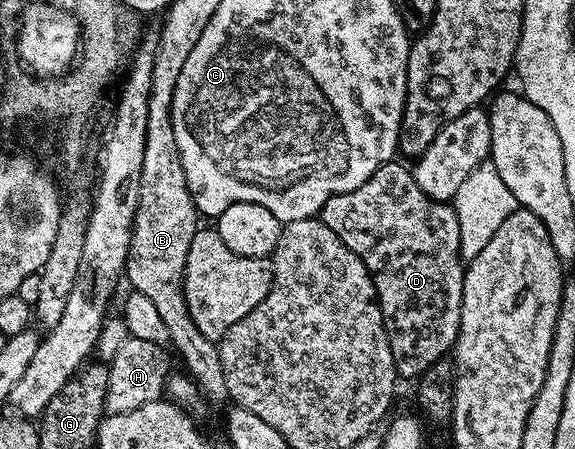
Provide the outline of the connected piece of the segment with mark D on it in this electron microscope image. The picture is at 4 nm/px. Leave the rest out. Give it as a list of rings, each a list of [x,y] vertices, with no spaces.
[[[400,162],[382,164],[357,190],[330,196],[323,204],[321,219],[357,258],[365,262],[379,299],[383,325],[389,338],[395,371],[400,377],[418,378],[429,366],[444,359],[454,349],[461,326],[463,305],[463,273],[465,261],[459,253],[461,230],[457,214],[450,203],[429,198],[417,186],[415,173]]]

